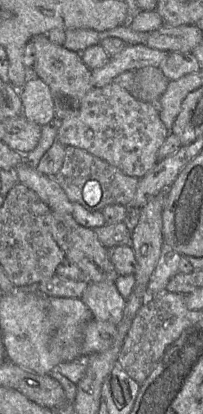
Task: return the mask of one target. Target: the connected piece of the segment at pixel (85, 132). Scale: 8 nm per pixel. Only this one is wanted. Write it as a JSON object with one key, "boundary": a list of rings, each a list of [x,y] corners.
{"boundary":[[[111,82],[91,89],[76,115],[61,121],[57,140],[72,145],[118,168],[125,175],[141,178],[158,162],[157,152],[169,135],[157,106],[136,99],[121,85]]]}

